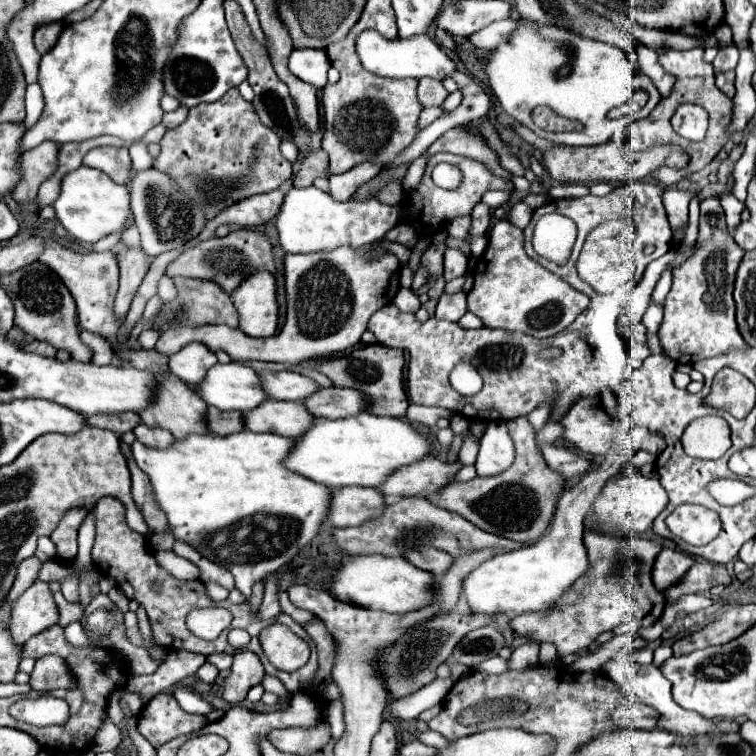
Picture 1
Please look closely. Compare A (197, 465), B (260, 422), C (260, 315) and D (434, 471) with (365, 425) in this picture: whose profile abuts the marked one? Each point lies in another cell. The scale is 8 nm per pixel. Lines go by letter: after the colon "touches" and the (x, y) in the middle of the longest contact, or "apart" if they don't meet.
A: touches (301, 474)
B: touches (305, 430)
C: apart
D: touches (400, 467)

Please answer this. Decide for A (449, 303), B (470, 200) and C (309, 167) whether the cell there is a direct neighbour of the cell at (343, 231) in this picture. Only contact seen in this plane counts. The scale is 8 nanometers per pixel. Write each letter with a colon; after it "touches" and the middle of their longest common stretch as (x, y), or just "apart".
A: apart
B: touches (402, 212)
C: touches (302, 187)

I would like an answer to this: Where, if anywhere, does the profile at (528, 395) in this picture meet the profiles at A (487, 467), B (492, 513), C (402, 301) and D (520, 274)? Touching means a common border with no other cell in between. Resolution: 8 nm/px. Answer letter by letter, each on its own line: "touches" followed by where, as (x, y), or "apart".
A: touches (495, 420)
B: touches (516, 417)
C: touches (401, 310)
D: touches (526, 334)

